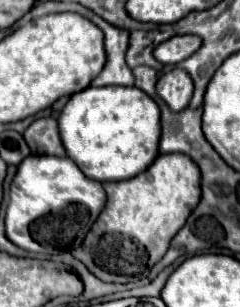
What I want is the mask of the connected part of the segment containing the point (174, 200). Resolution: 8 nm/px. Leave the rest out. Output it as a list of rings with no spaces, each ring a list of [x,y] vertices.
[[[159,154],[157,160],[141,174],[129,180],[119,182],[105,182],[107,192],[107,206],[99,214],[97,222],[89,230],[83,240],[83,258],[79,258],[97,278],[103,282],[115,282],[115,276],[127,278],[145,278],[149,270],[163,258],[169,248],[171,238],[181,230],[187,222],[189,214],[201,200],[201,172],[199,166],[185,154]]]

